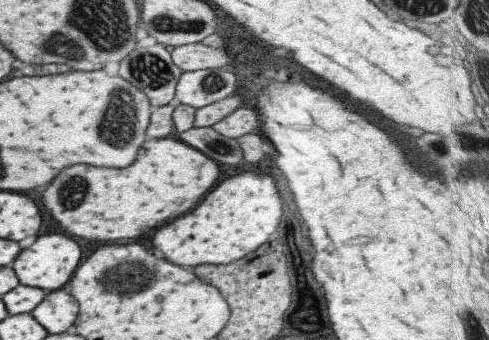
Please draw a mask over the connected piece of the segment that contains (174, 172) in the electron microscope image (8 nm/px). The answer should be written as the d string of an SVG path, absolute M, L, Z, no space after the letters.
M163 138L145 142L139 150L137 160L127 168L93 168L89 164L75 164L71 168L65 168L43 192L43 204L49 214L61 224L61 228L75 236L87 240L125 240L143 236L147 230L169 224L181 214L191 212L203 198L203 194L215 186L217 178L217 162L183 142Z

